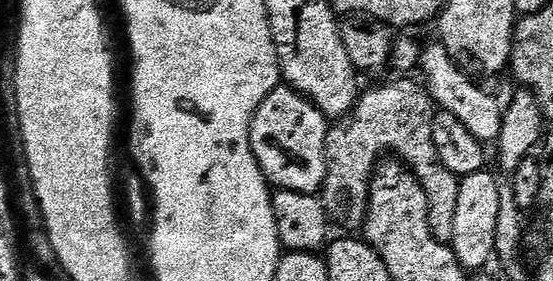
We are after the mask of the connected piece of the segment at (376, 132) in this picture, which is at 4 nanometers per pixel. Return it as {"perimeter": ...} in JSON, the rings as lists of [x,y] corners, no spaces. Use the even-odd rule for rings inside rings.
{"perimeter":[[[395,78],[392,84],[383,84],[380,88],[369,89],[368,92],[366,89],[355,101],[355,107],[328,127],[325,142],[327,173],[321,189],[321,199],[323,209],[327,212],[327,219],[332,225],[340,224],[343,228],[362,229],[363,221],[367,218],[367,203],[371,197],[371,178],[385,154],[390,154],[406,164],[421,182],[429,202],[429,226],[442,244],[450,245],[453,238],[453,217],[457,215],[460,177],[453,175],[443,165],[437,154],[437,146],[433,146],[433,118],[436,111],[436,105],[422,83],[414,84],[411,78]]]}

